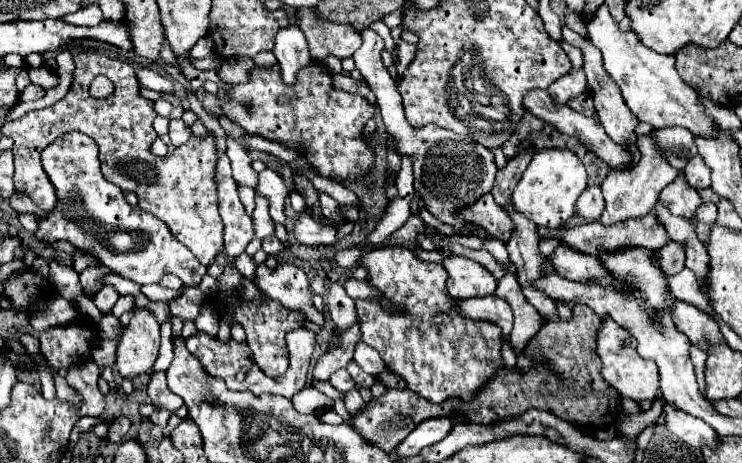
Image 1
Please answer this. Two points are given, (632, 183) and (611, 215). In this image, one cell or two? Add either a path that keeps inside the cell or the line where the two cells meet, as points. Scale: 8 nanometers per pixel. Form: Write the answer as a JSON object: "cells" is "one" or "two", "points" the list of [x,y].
{"cells":"one","points":[[629,205]]}

